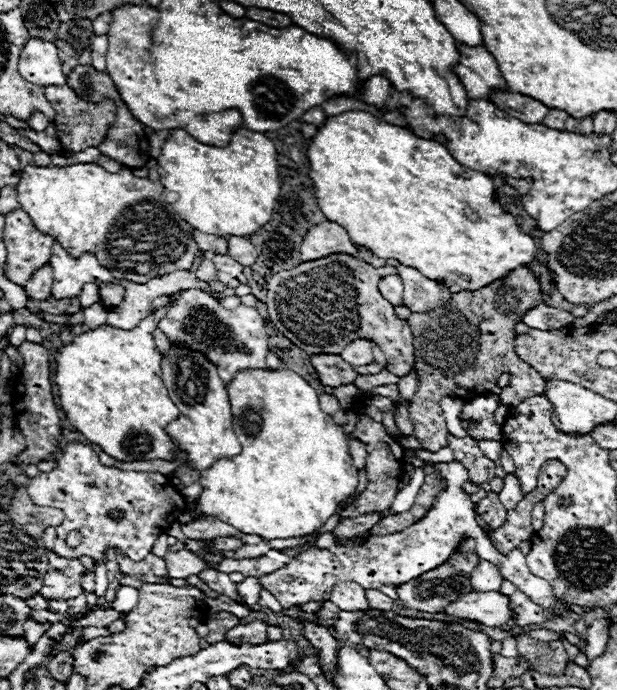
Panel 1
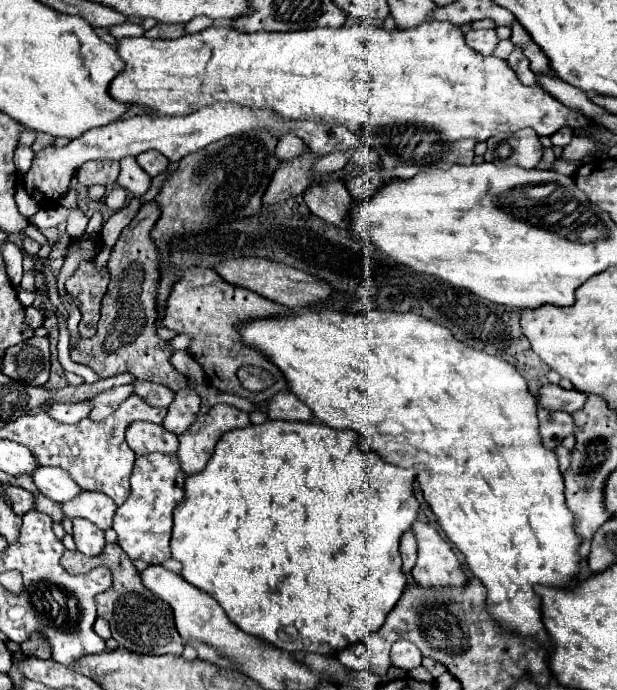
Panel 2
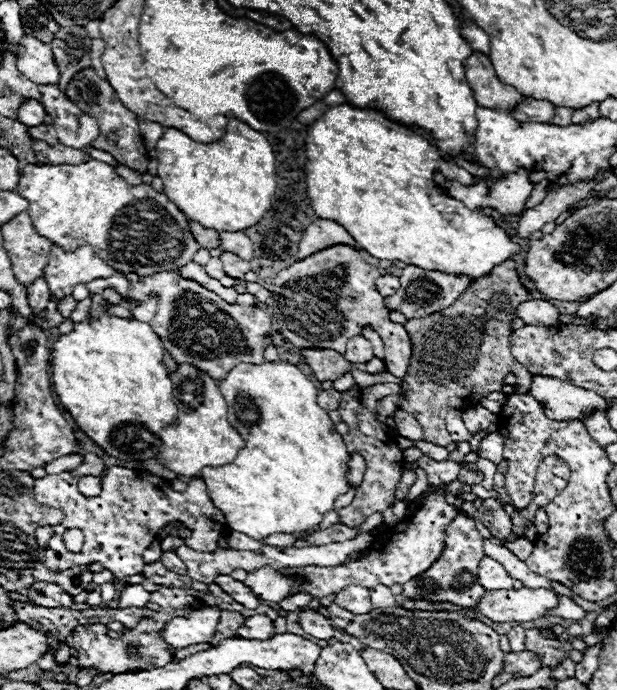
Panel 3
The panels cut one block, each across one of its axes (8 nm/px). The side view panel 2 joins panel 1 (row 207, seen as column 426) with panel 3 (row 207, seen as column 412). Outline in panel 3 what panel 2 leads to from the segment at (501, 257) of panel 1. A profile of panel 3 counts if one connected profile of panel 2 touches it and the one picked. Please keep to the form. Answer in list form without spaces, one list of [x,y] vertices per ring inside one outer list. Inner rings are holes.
[[[348,104],[328,108],[320,120],[308,126],[306,156],[306,184],[314,212],[320,218],[344,226],[358,242],[358,248],[378,260],[402,260],[422,270],[438,270],[456,276],[466,274],[478,280],[522,250],[522,246],[512,242],[508,232],[490,216],[484,216],[480,210],[468,210],[460,200],[448,196],[444,188],[434,182],[434,172],[440,172],[448,180],[452,178],[460,184],[474,184],[476,178],[468,170],[444,160],[438,148],[426,138],[394,124],[376,110],[360,110]]]

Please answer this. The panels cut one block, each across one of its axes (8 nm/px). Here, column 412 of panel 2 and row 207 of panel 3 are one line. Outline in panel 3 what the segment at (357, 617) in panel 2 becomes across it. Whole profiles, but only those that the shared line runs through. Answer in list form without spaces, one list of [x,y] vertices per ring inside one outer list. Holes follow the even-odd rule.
[[[526,170],[506,174],[506,178],[498,182],[478,180],[474,186],[462,186],[436,174],[436,184],[440,184],[452,198],[458,198],[460,202],[464,202],[466,208],[480,210],[488,206],[488,208],[496,208],[504,216],[522,212],[524,202],[532,192],[532,184],[528,182]]]

